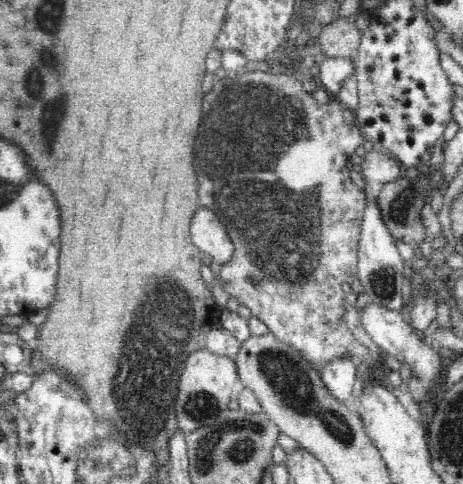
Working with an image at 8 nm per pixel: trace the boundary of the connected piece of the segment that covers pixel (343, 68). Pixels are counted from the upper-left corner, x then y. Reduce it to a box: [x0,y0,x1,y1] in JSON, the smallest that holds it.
[320,57,355,97]

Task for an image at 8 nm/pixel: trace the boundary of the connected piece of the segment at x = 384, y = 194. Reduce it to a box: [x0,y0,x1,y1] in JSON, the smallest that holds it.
[377,167,442,248]

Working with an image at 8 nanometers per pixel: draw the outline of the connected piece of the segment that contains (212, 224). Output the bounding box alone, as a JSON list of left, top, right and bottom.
[190,205,234,264]

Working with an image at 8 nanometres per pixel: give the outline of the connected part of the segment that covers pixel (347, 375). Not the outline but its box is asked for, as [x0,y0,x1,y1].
[320,357,358,401]

